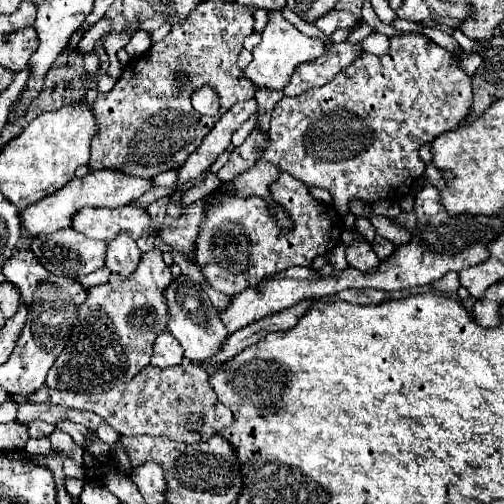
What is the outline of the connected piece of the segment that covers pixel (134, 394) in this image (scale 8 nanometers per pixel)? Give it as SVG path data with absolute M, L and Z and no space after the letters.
M187 360L171 368L157 368L149 364L141 368L141 372L133 376L129 382L101 394L61 392L41 386L33 394L25 396L25 400L33 404L49 402L49 404L61 404L77 410L95 412L107 424L111 424L121 436L149 434L149 436L165 436L169 440L195 444L209 440L213 434L229 426L229 422L233 420L231 410L221 402L217 402L217 396L209 386L207 376L209 374L201 366L195 364L191 366Z

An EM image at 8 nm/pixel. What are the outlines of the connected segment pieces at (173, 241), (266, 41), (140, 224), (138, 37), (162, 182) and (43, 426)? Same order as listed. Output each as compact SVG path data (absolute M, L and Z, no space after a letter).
M203 198L203 200L199 200L199 202L191 204L191 206L187 206L183 210L183 214L179 216L179 220L173 226L169 226L167 230L157 228L161 232L161 236L163 236L163 240L169 246L173 246L175 250L179 250L191 262L195 260L193 258L193 246L195 246L195 238L197 238L197 234L201 230L199 222L201 222L203 212L205 212L205 208L203 208L205 200L207 198Z
M279 10L269 12L269 24L265 26L261 36L263 36L261 44L251 50L253 62L247 66L245 76L251 78L255 86L267 86L267 88L273 88L273 90L281 90L281 86L285 86L285 82L289 82L289 74L295 70L297 64L319 58L327 50L325 40L301 34L293 24L289 24L281 16Z
M133 204L117 210L85 206L73 214L71 228L97 240L111 240L121 230L127 230L137 240L139 236L151 232L151 220L143 208Z
M141 30L141 32L135 32L127 44L127 54L131 58L139 58L141 54L145 54L147 50L151 48L151 34Z
M178 169L162 172L153 179L153 188L159 186L171 186L177 182Z
M29 422L27 426L29 426L29 436L31 438L47 438L55 430L55 426L47 424L47 422Z

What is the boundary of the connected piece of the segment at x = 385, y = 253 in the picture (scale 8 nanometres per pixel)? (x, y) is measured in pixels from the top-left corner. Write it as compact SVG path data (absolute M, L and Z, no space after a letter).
M378 234L375 236L373 242L371 243L373 250L381 258L381 260L385 260L385 258L389 258L389 254L393 254L393 250L395 250L395 244L393 242L389 242L389 240L385 240L385 238L381 238Z

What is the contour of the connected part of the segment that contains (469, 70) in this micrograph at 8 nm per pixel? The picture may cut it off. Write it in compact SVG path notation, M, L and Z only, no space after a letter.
M467 54L467 56L461 56L459 60L461 60L461 68L467 76L475 76L479 64L483 62L483 58L479 54Z

